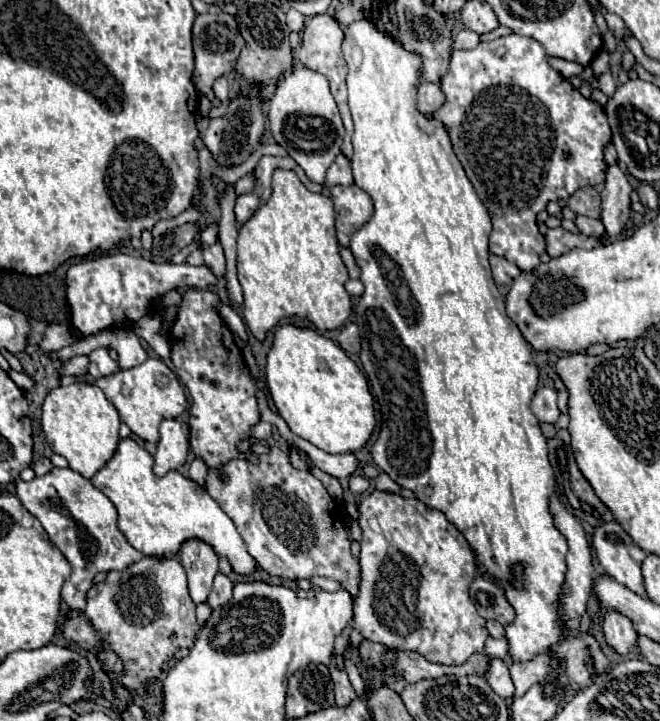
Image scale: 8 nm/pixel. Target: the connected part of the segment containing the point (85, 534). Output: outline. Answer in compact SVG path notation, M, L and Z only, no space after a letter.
M52 468L46 476L30 482L18 480L16 496L22 500L24 508L40 520L50 540L62 550L72 566L72 576L62 586L62 600L70 610L82 614L86 608L86 592L90 590L96 572L124 570L144 558L144 554L122 536L116 524L114 504L98 488L94 488L90 480L70 468Z

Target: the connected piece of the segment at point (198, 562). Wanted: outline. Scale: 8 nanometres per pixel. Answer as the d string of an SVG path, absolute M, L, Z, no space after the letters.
M186 540L180 548L178 560L188 574L192 600L196 604L206 602L212 588L212 580L218 572L218 554L214 552L214 548L204 540Z

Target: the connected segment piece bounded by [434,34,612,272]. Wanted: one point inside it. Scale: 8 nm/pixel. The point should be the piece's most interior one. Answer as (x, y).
(552, 145)

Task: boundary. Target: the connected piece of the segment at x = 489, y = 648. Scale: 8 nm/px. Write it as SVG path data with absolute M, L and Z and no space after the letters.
M488 638L484 652L488 656L492 656L492 658L508 660L508 642L506 640L496 640L496 638Z

